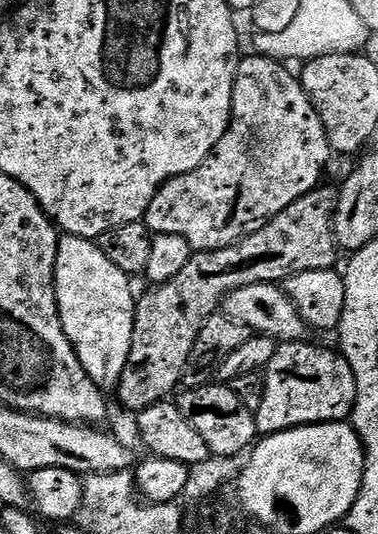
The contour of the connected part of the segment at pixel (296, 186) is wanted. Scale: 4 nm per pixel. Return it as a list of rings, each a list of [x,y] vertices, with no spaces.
[[[250,53],[247,59],[239,58],[234,68],[230,124],[224,137],[196,169],[168,180],[152,197],[144,220],[150,231],[155,235],[184,237],[195,252],[215,251],[264,229],[270,219],[323,182],[322,174],[332,158],[328,133],[302,87],[301,78],[286,67],[289,66],[285,62],[257,53]]]

